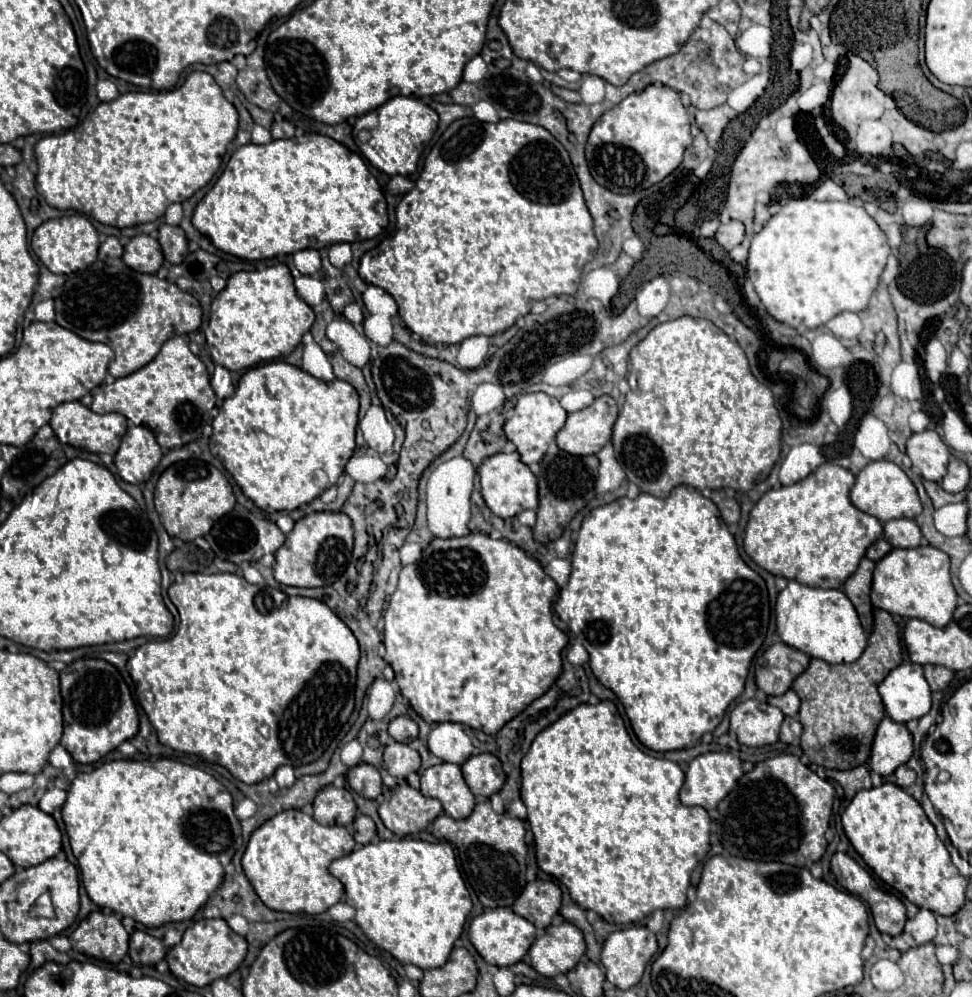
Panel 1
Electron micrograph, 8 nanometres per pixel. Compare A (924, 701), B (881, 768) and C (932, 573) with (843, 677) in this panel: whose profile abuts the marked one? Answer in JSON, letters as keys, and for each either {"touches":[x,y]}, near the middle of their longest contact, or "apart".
{"A":{"touches":[880,683]},"B":{"touches":[873,739]},"C":{"touches":[883,609]}}

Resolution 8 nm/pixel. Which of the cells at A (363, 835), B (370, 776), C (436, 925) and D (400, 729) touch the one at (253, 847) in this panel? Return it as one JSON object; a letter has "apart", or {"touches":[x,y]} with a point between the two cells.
{"A":{"touches":[353,837]},"B":"apart","C":{"touches":[334,875]},"D":"apart"}

